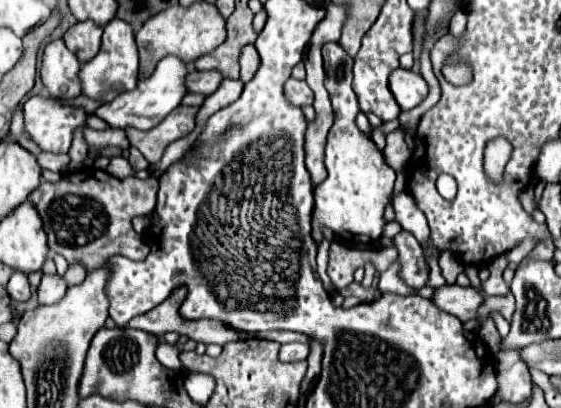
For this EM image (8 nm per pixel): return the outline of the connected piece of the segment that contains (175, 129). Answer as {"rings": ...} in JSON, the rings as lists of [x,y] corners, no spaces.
{"rings":[[[180,105],[154,129],[140,131],[140,129],[134,129],[134,127],[126,127],[124,131],[126,131],[126,137],[128,137],[130,145],[136,147],[148,159],[150,165],[154,165],[162,159],[166,147],[172,141],[182,139],[188,133],[192,133],[196,113],[198,113],[198,107]]]}

